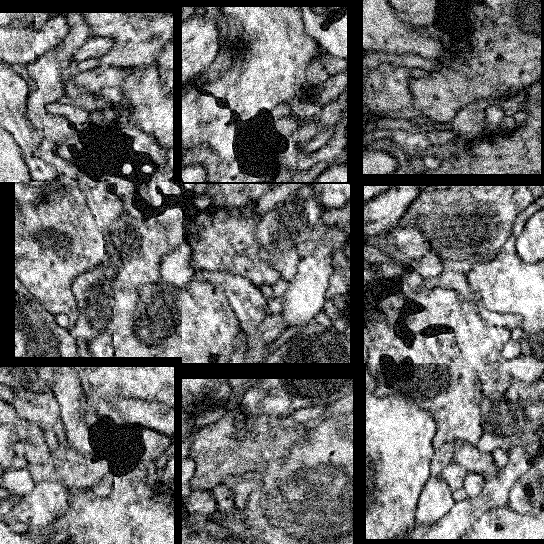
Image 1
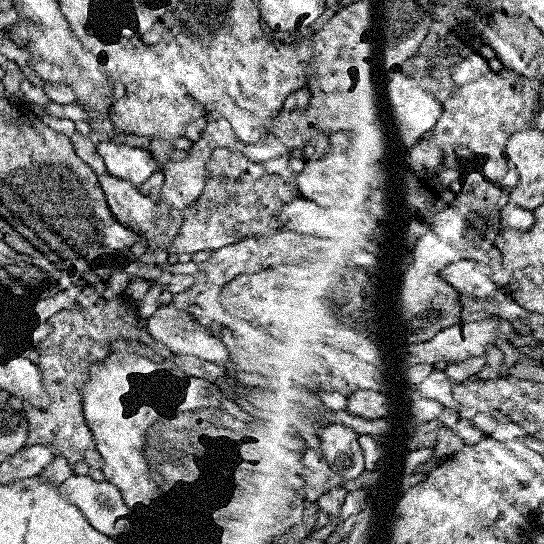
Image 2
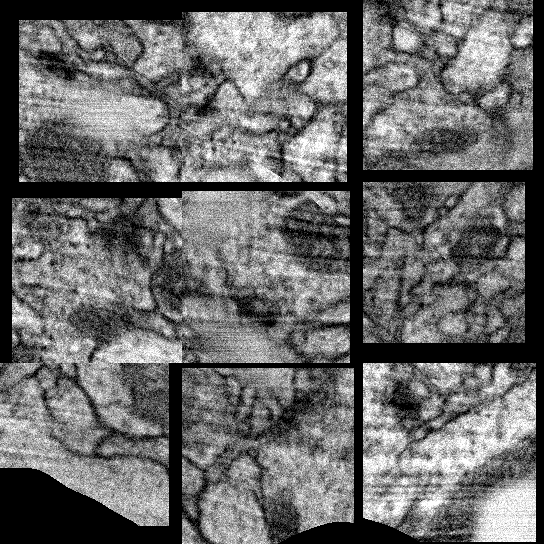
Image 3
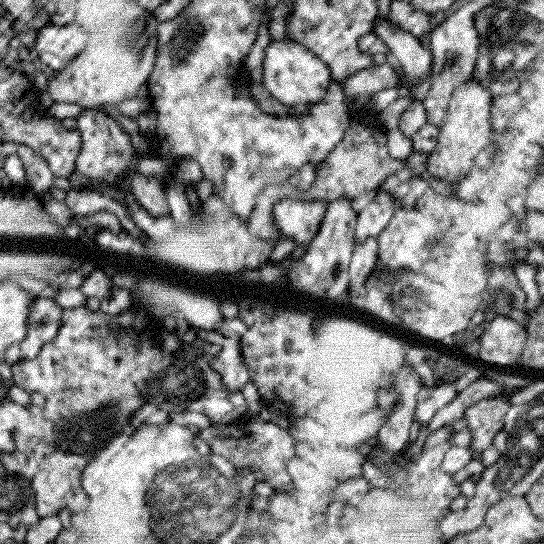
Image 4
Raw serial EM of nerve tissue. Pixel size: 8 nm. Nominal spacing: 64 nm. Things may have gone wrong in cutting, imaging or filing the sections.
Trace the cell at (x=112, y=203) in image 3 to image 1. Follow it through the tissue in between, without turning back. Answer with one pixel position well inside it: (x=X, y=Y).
(x=431, y=268)

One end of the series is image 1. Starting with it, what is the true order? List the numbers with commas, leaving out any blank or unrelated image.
1, 4, 3, 2

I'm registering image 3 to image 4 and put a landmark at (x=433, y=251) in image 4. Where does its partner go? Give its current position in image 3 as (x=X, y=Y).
(x=435, y=141)

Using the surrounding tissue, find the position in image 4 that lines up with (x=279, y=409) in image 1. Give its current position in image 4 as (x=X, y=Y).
(x=214, y=410)

